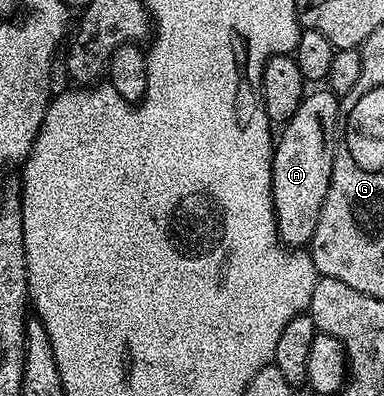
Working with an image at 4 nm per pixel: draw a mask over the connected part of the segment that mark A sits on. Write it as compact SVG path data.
M330 90L309 91L294 118L279 129L272 149L272 201L276 229L288 246L304 246L311 241L330 190L334 170L334 141L342 116L341 101Z

